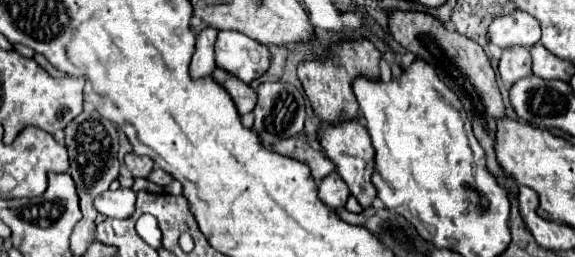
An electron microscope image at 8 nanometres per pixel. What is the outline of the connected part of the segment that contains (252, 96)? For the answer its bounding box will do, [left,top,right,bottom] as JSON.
[212,68,256,116]

